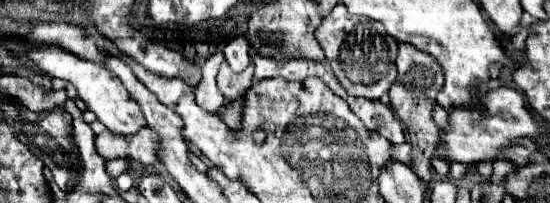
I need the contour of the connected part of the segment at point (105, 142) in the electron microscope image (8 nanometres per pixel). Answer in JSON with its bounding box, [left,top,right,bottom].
[95,128,159,166]

